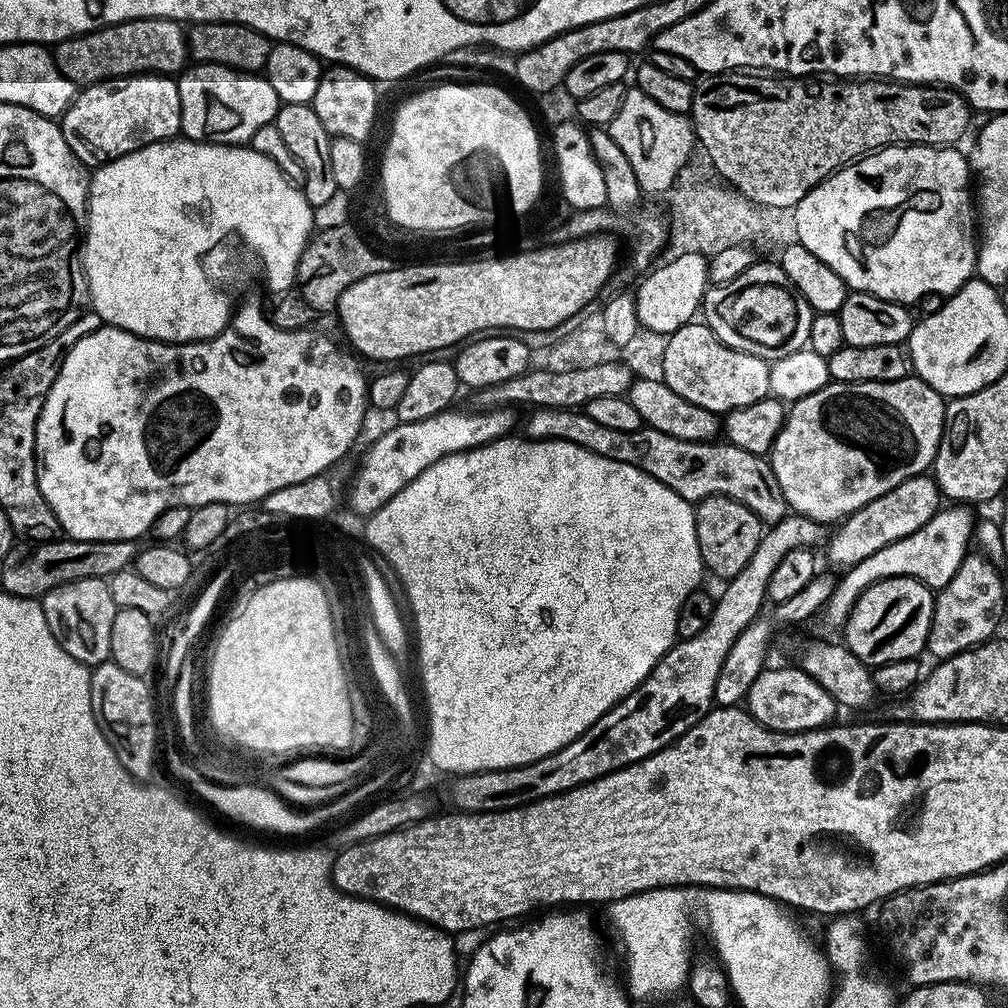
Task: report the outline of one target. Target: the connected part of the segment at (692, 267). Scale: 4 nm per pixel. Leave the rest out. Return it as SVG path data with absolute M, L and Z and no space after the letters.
M687 252L669 265L647 273L639 281L640 289L634 292L641 329L671 334L689 323L695 317L692 315L701 311L704 294L710 287L709 263L709 257L703 252Z

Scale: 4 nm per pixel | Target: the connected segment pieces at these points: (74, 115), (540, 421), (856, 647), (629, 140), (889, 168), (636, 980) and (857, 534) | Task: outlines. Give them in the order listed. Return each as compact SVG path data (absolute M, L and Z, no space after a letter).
M159 74L119 76L81 87L72 100L72 105L58 120L62 134L66 138L66 146L70 146L77 158L92 170L114 158L122 158L122 154L130 154L142 146L179 137L181 122L182 102L178 98L176 80L171 76Z
M534 408L527 413L529 416L522 420L523 435L530 440L565 440L577 448L585 448L602 458L610 458L614 462L626 462L662 482L662 486L670 486L674 494L689 502L705 500L707 496L729 496L742 502L766 526L777 524L782 517L789 515L790 509L782 494L782 486L778 486L778 478L774 478L771 463L758 454L750 454L750 450L742 450L727 442L686 442L682 438L670 438L670 434L662 434L662 430L654 430L641 426L638 430L613 430L610 426L602 426L594 422L583 410L571 408Z
M891 576L874 582L854 602L842 629L843 643L869 666L915 660L919 652L927 649L935 605L933 589L909 576Z
M635 86L628 88L622 110L618 110L618 118L614 118L610 125L610 133L629 158L634 174L638 174L640 191L644 194L664 187L668 181L676 181L683 169L689 167L692 147L696 148L698 144L692 121L687 115L662 110L654 98L646 98L646 94Z
M927 144L885 146L838 169L796 204L798 243L822 258L849 289L857 292L869 292L905 306L935 292L940 298L951 296L973 279L978 247L970 160L958 149Z
M687 887L655 888L627 896L621 900L613 900L606 911L612 919L612 928L624 947L624 976L626 991L633 1001L664 1000L675 992L684 992L690 973L690 961L693 959L692 948L692 916L688 907L692 904L692 896Z
M921 474L906 478L906 482L882 494L882 498L874 498L874 502L852 513L835 529L837 532L831 533L826 544L828 560L837 564L840 570L853 568L855 564L862 562L862 558L870 558L870 554L882 550L882 546L890 546L890 542L898 542L898 538L906 538L914 534L914 530L926 526L926 522L930 522L930 518L934 518L941 507L940 488L931 475Z

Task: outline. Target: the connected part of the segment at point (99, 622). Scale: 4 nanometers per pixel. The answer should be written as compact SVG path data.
M82 578L50 590L42 598L46 622L54 638L79 664L95 666L110 657L110 626L114 623L114 598L110 598L107 580Z

